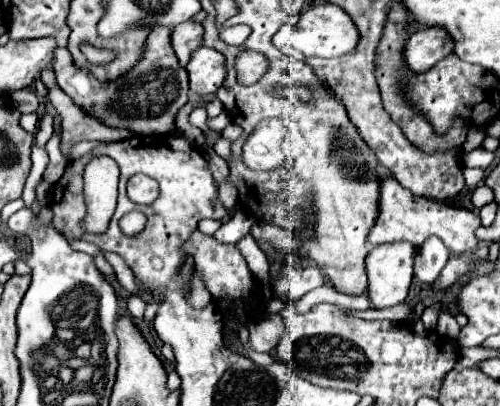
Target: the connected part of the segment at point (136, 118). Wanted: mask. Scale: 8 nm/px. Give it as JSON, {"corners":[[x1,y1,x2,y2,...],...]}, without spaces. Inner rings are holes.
{"corners":[[156,27,150,31,140,61,126,71,122,77,108,83,98,81,88,69,74,65,68,49,56,49,54,53,54,73,60,89,72,97,86,115,98,119,106,127,126,129,134,135,166,135,174,131,174,117,178,109,188,101,188,73,180,67,172,45,170,29]]}

